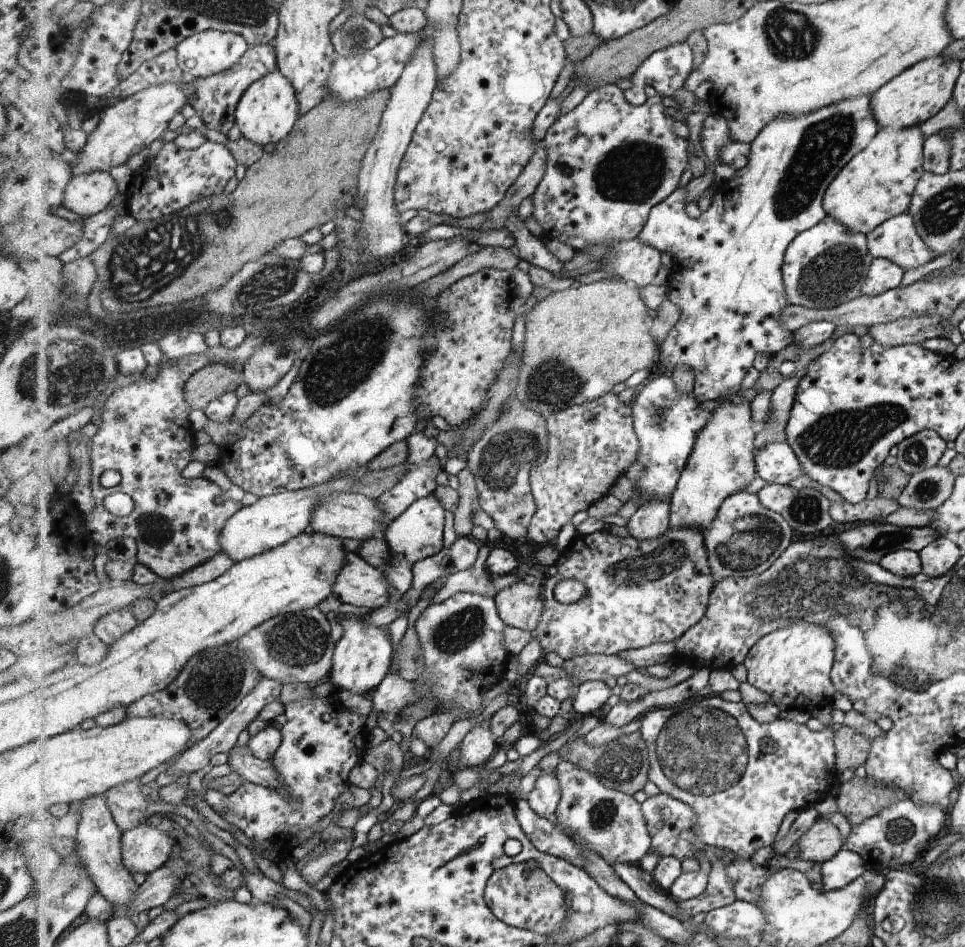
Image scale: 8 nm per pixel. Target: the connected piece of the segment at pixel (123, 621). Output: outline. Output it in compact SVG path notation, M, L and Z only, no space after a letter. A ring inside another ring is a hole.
M130 608L121 609L102 616L98 620L93 634L111 647L128 632L131 632L138 623Z

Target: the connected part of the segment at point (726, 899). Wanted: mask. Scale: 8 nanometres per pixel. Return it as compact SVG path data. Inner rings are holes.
M718 861L711 866L711 872L708 874L709 882L705 892L700 897L689 900L677 900L678 919L686 924L693 916L701 912L711 912L712 910L733 904L738 898L732 880L726 871L724 861Z

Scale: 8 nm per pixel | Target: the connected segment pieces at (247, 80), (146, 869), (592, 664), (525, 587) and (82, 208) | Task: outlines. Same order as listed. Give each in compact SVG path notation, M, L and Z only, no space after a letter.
M275 42L251 47L233 68L207 78L192 78L194 93L189 104L203 120L207 129L218 130L228 135L236 126L236 108L245 91L260 78L277 70L278 58Z
M141 823L122 835L122 861L131 874L142 872L147 876L170 860L174 839L161 829Z
M585 655L564 661L563 669L570 673L580 685L587 681L604 681L609 676L619 678L636 666L617 655Z
M519 582L504 588L495 600L507 626L530 632L537 630L543 614L543 588L540 582Z
M109 171L74 176L63 194L63 213L87 218L107 209L117 196L119 184Z

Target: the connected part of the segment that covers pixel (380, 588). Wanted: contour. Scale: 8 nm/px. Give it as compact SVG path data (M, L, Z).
M357 553L346 556L344 567L337 575L333 596L341 603L381 608L391 602L389 581L381 569L370 565Z

